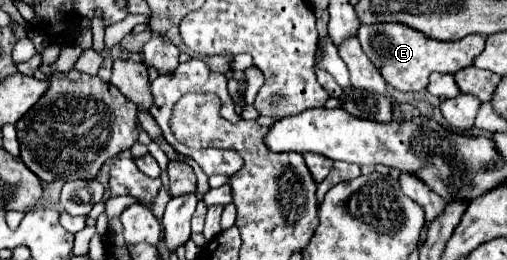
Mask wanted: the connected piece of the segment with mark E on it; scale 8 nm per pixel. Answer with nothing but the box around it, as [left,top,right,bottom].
[358,23,486,91]

